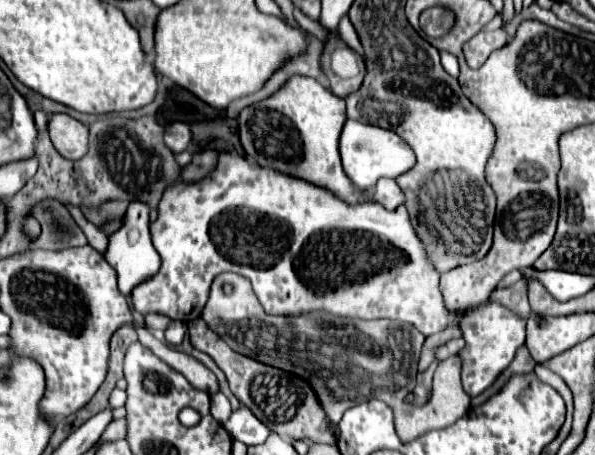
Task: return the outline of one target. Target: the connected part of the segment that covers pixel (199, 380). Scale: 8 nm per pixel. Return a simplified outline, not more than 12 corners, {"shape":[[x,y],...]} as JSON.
{"shape":[[143,326],[139,338],[153,354],[181,372],[195,390],[211,396],[219,382],[185,352],[159,342]]}

